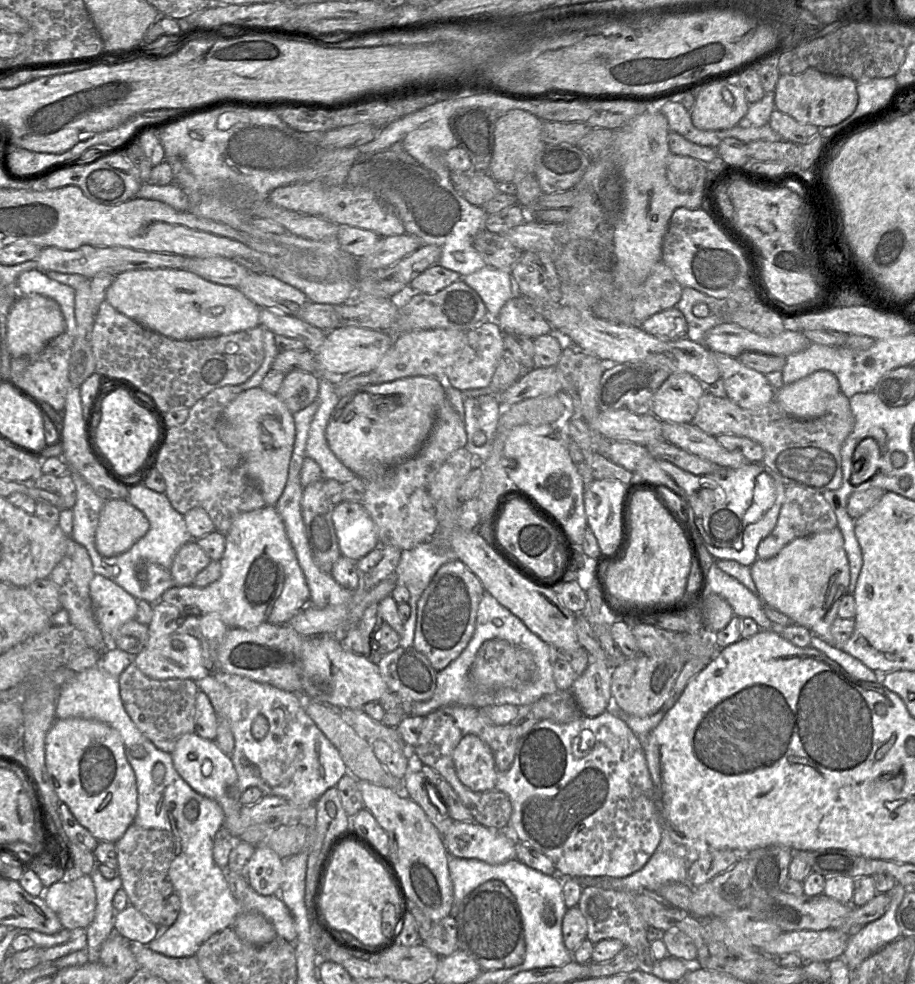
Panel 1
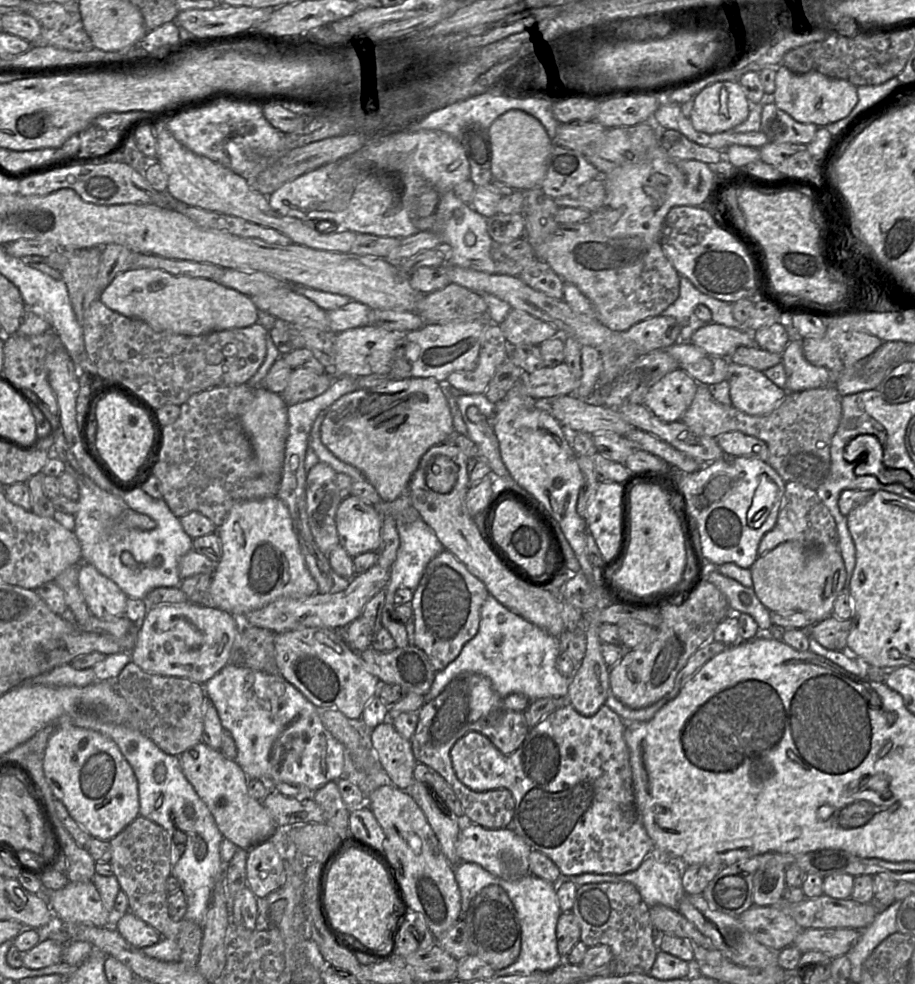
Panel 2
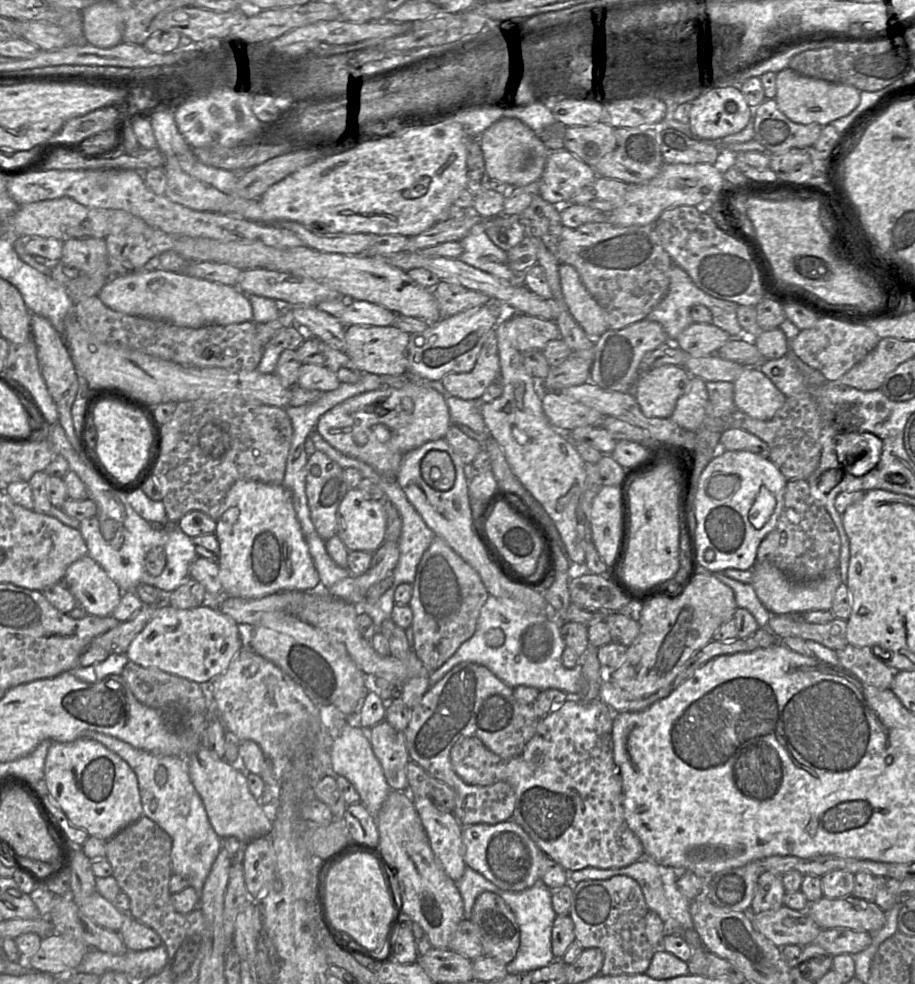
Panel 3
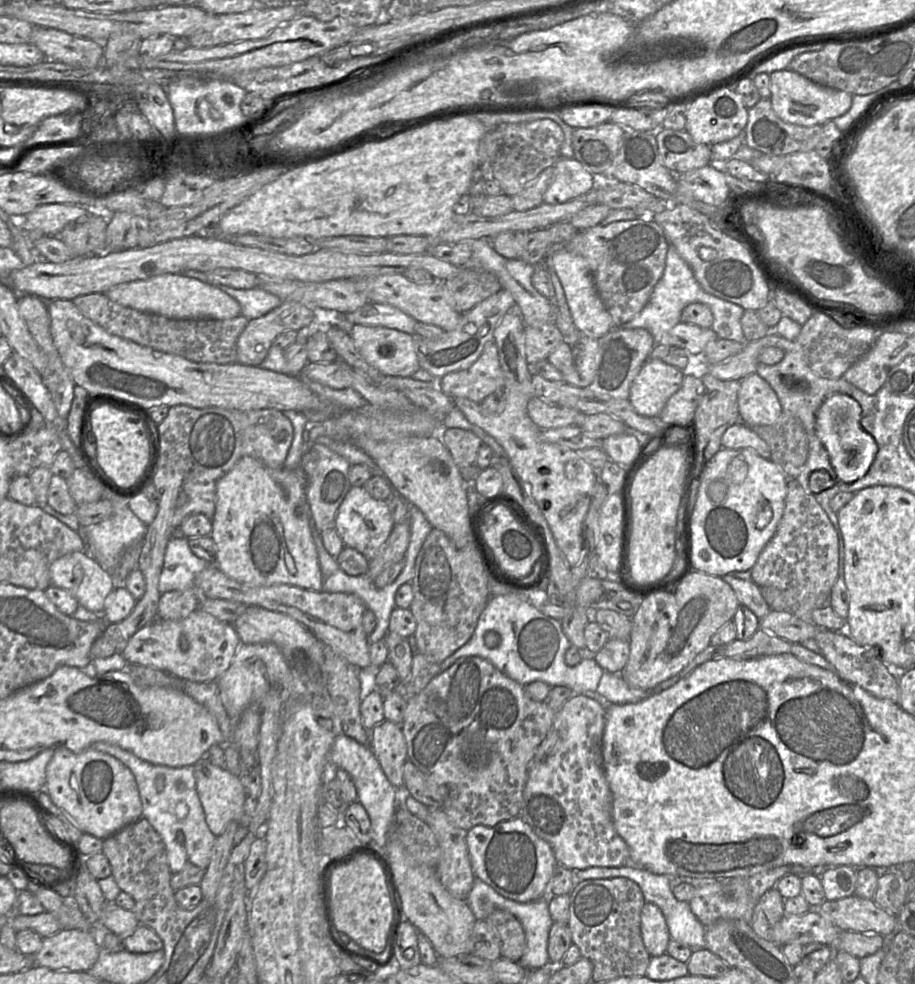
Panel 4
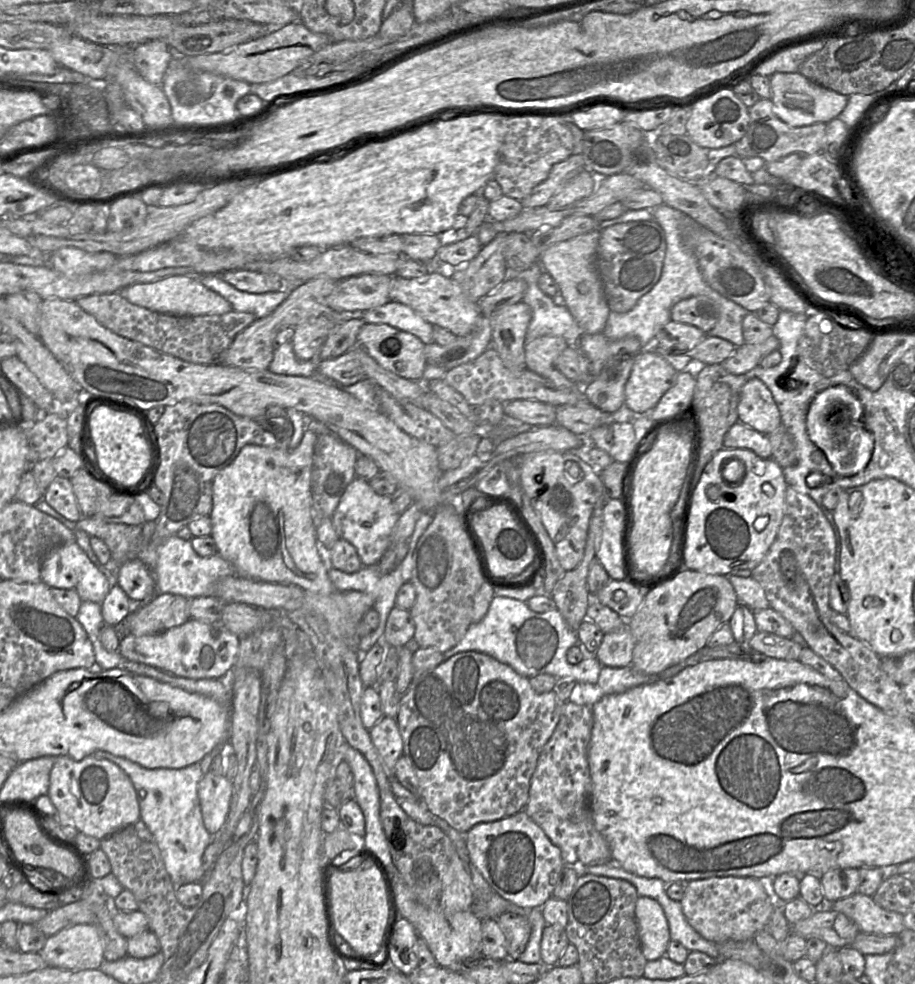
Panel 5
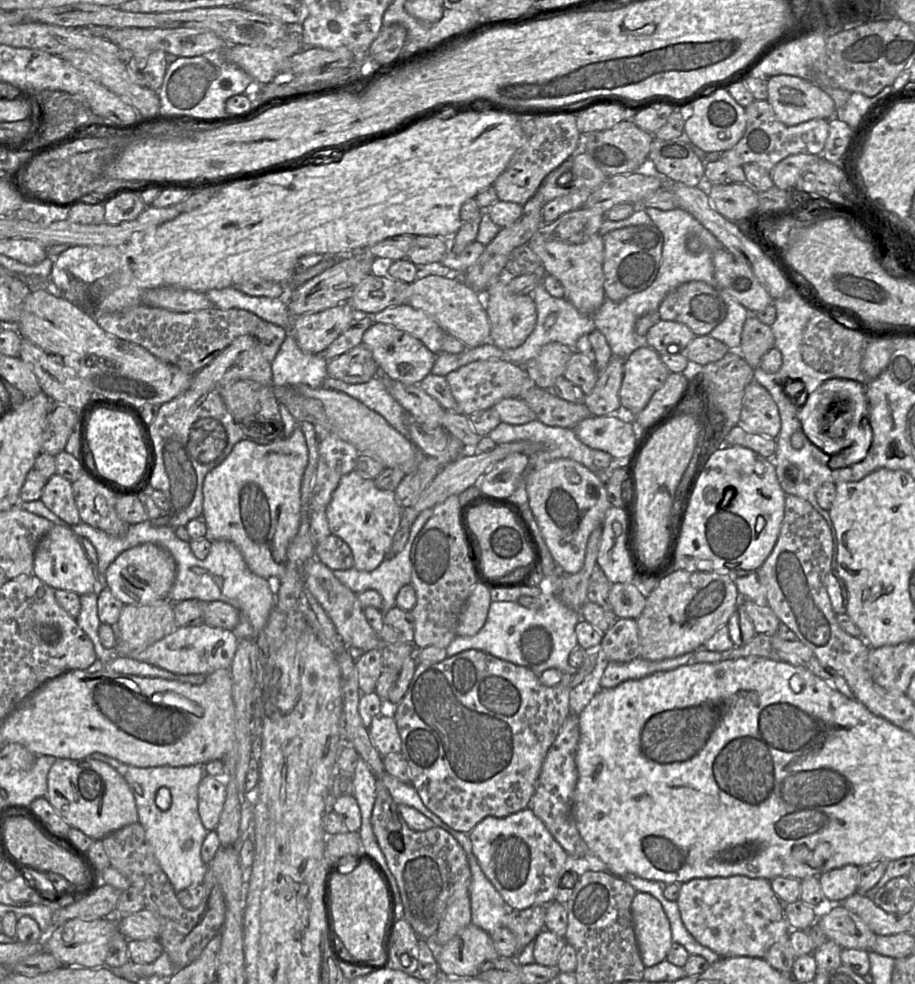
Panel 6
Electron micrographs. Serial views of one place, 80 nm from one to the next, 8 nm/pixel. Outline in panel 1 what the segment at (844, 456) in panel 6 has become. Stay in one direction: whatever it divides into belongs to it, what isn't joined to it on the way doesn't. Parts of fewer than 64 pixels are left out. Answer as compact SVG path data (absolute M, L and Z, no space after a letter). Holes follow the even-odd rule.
M864 438L856 447L853 457L853 469L850 477L852 484L859 484L876 474L879 469L880 448L874 438Z

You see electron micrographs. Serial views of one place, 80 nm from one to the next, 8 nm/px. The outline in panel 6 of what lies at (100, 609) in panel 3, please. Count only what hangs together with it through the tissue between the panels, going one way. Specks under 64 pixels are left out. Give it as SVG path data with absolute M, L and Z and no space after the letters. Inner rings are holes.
M54 524L39 541L34 553L32 574L54 590L73 591L78 595L94 591L98 595L102 590L98 581L97 567L93 567L89 561L77 535L70 527L62 525Z

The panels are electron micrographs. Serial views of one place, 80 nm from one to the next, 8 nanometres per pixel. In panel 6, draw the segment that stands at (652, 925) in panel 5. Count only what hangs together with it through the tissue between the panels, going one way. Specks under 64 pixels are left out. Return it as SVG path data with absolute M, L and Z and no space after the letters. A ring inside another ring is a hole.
M637 892L632 900L631 912L644 966L651 967L662 962L673 941L670 922L661 903L649 893Z

